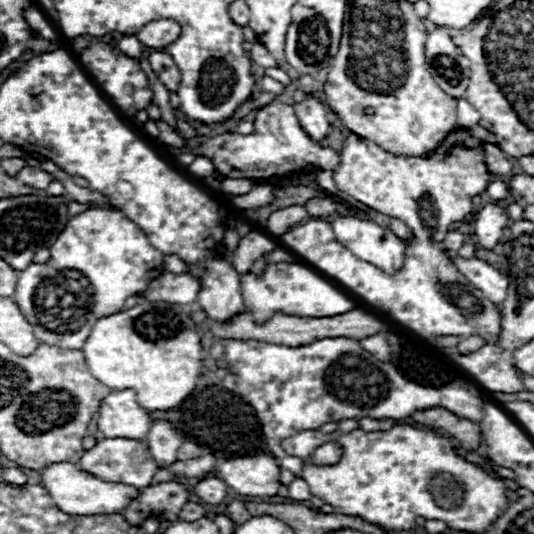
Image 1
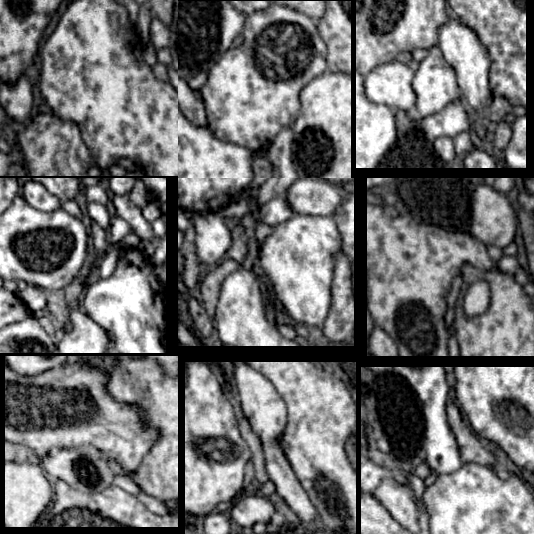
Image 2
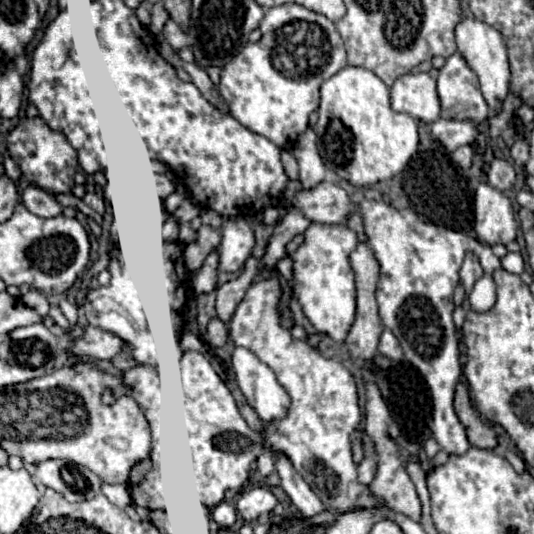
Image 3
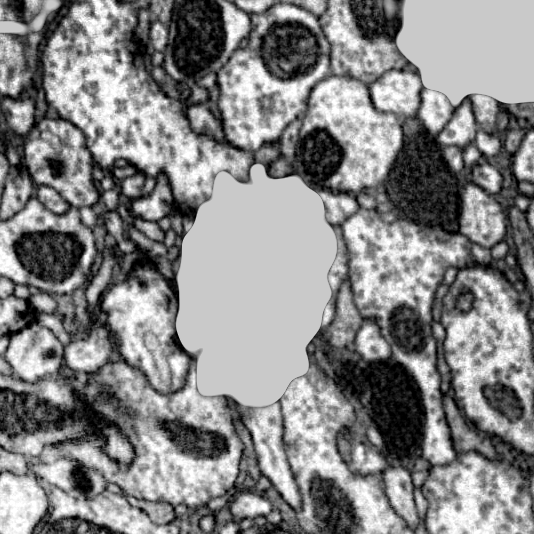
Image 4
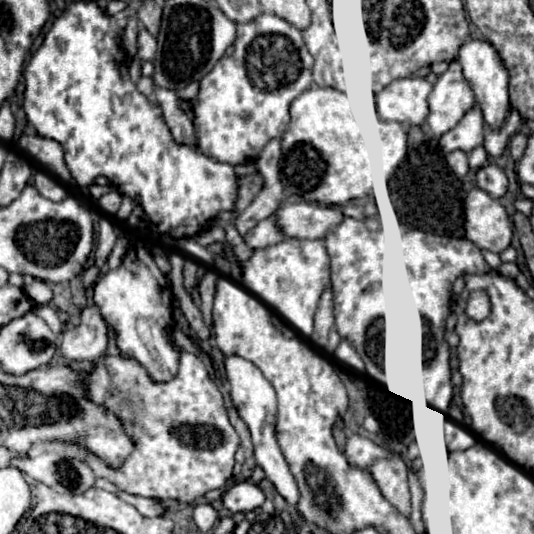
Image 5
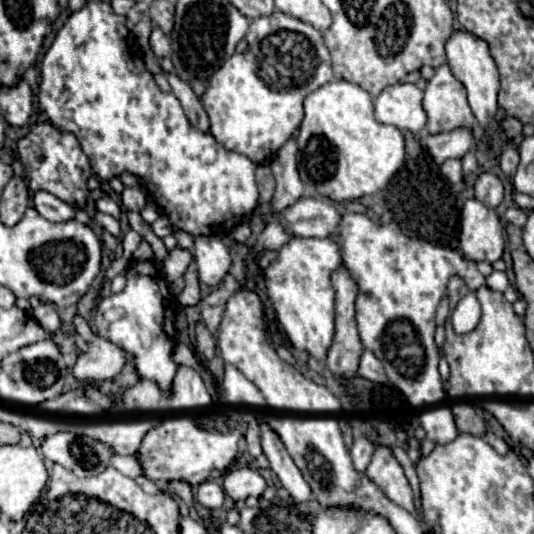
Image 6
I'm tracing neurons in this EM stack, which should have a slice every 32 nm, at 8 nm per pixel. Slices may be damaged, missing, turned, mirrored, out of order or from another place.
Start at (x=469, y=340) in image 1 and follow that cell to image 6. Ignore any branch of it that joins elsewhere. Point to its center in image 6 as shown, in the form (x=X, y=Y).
(x=361, y=454)

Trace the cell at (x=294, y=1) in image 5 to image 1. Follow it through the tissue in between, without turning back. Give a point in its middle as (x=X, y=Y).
(x=10, y=326)

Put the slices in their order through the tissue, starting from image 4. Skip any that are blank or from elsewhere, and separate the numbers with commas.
4, 5, 2, 6, 3, 1

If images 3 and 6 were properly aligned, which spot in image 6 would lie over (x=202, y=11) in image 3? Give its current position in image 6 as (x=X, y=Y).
(x=186, y=19)

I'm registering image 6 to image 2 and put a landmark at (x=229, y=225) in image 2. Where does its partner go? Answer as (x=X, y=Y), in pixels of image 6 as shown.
(x=232, y=248)

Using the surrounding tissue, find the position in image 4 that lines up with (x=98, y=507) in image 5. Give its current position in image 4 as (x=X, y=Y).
(x=111, y=512)

